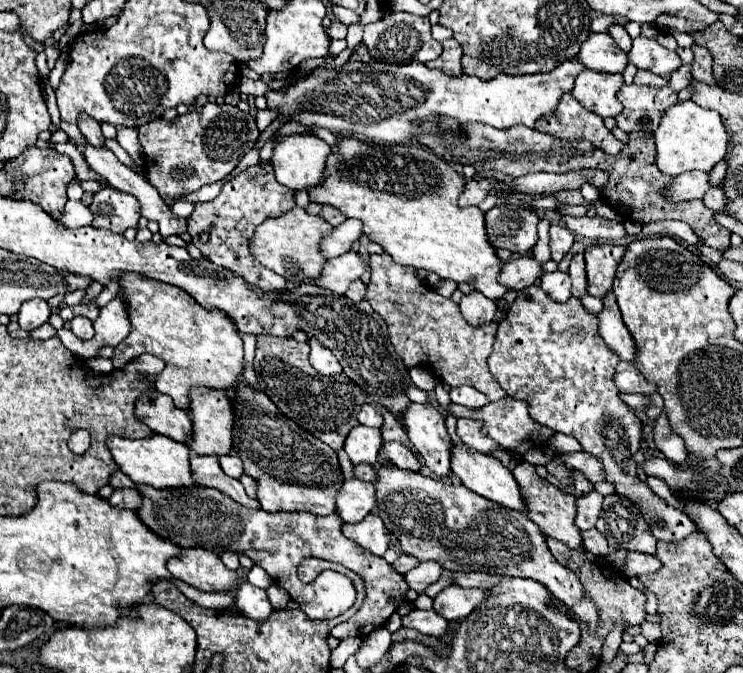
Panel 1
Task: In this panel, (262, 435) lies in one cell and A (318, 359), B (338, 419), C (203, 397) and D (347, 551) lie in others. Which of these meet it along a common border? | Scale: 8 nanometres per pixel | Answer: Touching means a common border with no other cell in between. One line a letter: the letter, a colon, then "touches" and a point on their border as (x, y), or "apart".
A: apart
B: touches (296, 422)
C: touches (233, 420)
D: touches (296, 512)

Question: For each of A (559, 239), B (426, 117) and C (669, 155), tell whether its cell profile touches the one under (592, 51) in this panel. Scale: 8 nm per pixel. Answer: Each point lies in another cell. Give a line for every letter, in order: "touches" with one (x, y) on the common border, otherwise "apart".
A: apart
B: touches (580, 62)
C: apart

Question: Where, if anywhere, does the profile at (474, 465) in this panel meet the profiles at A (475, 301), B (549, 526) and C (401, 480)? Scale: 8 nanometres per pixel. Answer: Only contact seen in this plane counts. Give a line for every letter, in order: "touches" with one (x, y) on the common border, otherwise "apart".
A: apart
B: touches (520, 491)
C: touches (490, 499)

